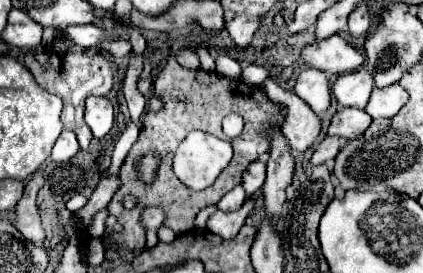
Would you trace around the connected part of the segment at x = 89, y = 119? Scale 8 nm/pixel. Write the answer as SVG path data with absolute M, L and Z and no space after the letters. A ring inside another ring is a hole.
M104 96L86 98L86 124L90 126L94 138L104 138L114 124L112 102Z

